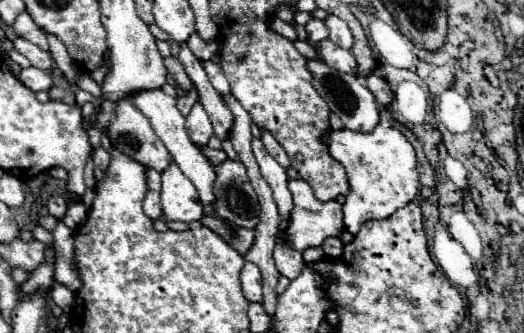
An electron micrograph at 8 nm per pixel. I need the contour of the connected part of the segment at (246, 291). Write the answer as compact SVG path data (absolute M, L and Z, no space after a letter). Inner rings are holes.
M245 263L243 271L241 271L241 287L243 287L243 295L247 301L257 301L257 303L263 301L261 273L255 263Z

